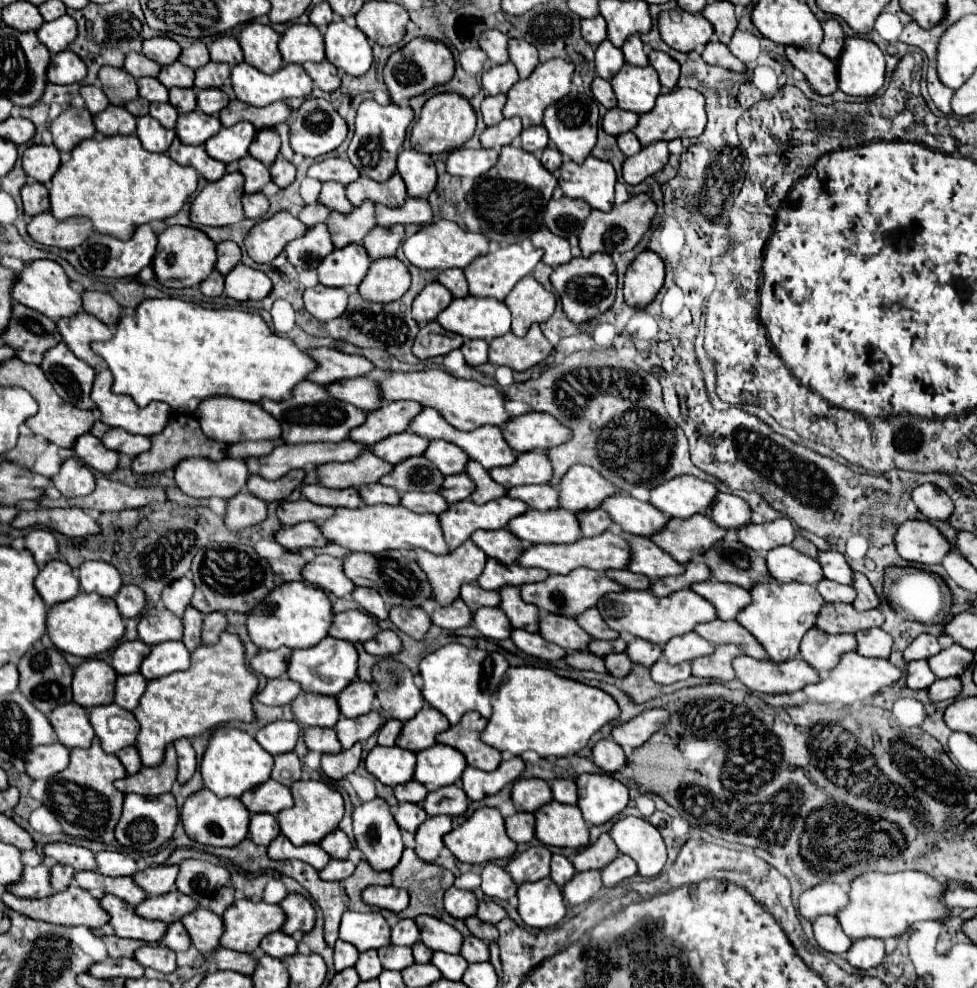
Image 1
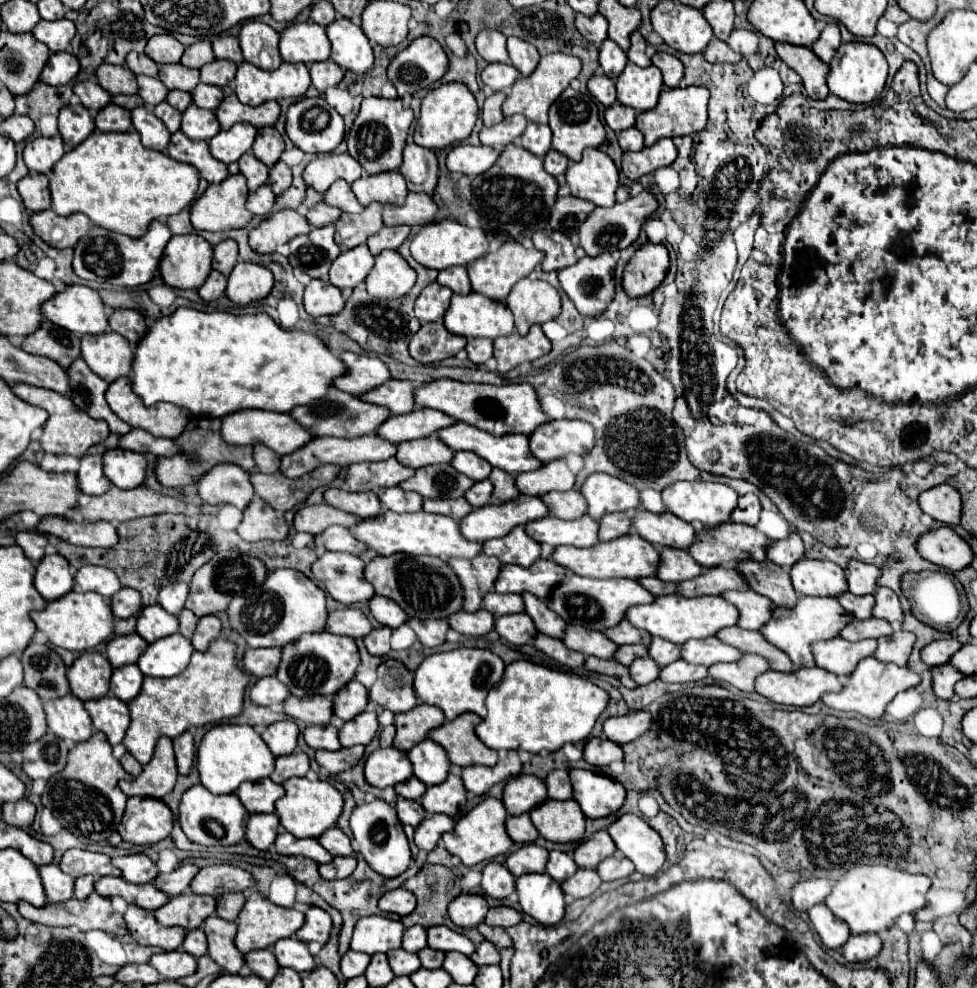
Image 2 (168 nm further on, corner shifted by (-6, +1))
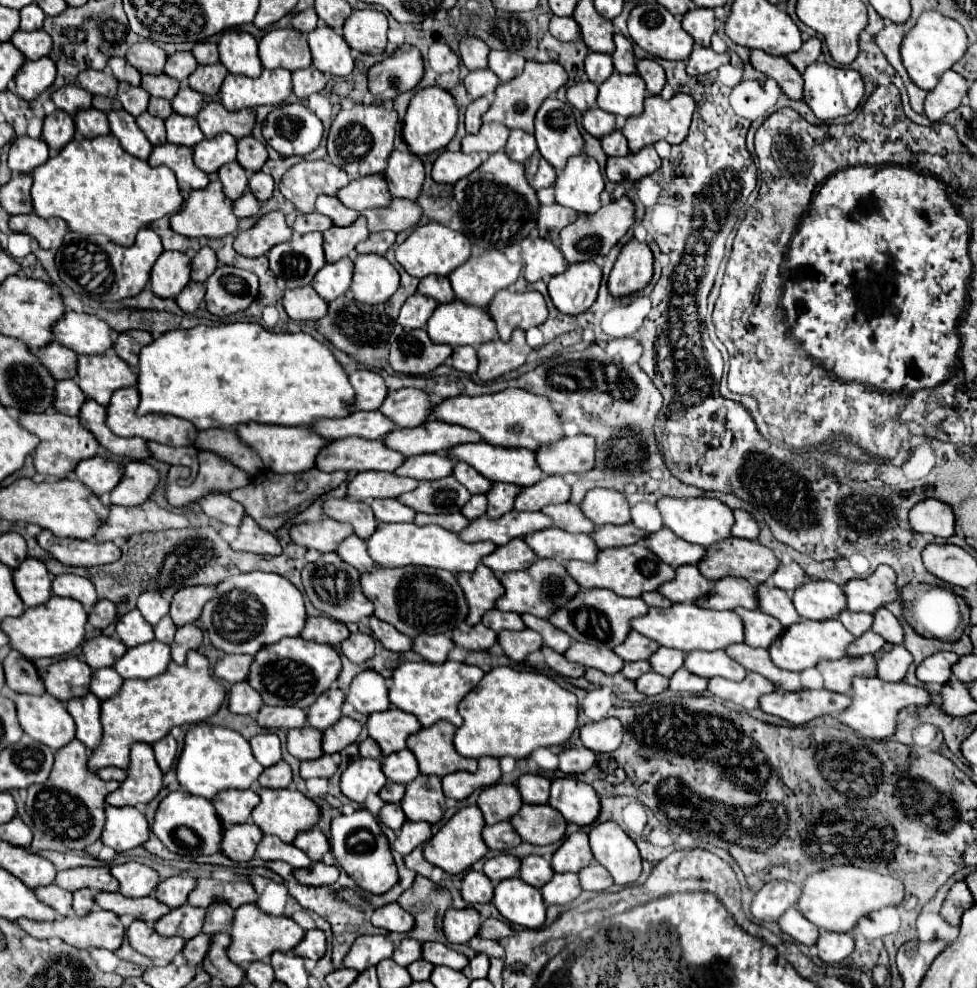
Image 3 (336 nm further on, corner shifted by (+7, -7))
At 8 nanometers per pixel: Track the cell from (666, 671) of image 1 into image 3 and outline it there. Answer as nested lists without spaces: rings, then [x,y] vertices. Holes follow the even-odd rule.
[[[679,669],[669,681],[669,689],[675,693],[697,693],[699,695],[699,693],[707,691],[707,683],[709,683],[709,679],[693,675],[687,669]]]

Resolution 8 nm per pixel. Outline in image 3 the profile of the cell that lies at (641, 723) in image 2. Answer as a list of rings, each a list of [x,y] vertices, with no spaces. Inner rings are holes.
[[[603,719],[597,723],[587,723],[579,727],[579,739],[587,749],[595,753],[615,751],[623,739],[623,727],[619,719]]]

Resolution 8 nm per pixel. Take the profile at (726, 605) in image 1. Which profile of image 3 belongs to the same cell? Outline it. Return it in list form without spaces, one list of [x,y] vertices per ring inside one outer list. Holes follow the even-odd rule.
[[[735,609],[735,613],[743,619],[745,625],[745,643],[751,647],[761,647],[761,649],[769,649],[773,645],[773,639],[777,639],[777,635],[781,635],[783,625],[763,613],[763,611],[749,611],[749,609]]]

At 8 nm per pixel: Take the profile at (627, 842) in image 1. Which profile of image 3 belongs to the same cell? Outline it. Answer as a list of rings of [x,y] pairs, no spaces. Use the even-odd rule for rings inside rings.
[[[605,821],[591,829],[591,851],[617,885],[635,883],[641,873],[641,855],[635,841],[615,823]]]

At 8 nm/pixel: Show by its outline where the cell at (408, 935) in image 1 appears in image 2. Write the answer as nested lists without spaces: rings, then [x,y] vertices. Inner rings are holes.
[[[408,927],[404,931],[404,939],[402,939],[402,949],[410,951],[410,953],[418,953],[420,949],[426,947],[426,929],[424,927]]]

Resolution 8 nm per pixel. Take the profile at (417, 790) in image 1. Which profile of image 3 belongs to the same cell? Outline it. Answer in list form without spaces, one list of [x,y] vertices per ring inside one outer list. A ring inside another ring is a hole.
[[[391,781],[379,791],[379,797],[381,797],[385,803],[399,803],[403,795],[405,795],[405,787],[399,785],[399,783],[391,783]]]

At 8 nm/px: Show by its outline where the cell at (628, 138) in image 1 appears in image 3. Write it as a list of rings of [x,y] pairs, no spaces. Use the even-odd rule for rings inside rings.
[[[613,131],[613,133],[605,135],[605,137],[601,139],[601,145],[603,145],[603,151],[605,151],[609,157],[611,157],[611,155],[623,157],[623,155],[629,153],[627,139],[625,139],[625,135],[623,135],[621,131]]]

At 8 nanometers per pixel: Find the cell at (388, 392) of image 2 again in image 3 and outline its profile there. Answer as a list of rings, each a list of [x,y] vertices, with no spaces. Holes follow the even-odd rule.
[[[407,387],[387,395],[381,405],[381,413],[385,413],[397,427],[419,427],[427,423],[435,403],[421,389]]]

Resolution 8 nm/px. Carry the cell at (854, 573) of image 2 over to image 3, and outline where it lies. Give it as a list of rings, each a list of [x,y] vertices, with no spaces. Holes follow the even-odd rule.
[[[881,565],[875,573],[867,579],[853,579],[849,581],[843,591],[847,595],[849,611],[865,611],[875,613],[877,609],[885,607],[887,603],[899,597],[897,593],[897,575],[891,567]]]

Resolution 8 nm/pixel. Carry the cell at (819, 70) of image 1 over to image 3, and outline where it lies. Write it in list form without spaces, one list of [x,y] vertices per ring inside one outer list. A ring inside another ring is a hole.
[[[753,49],[749,63],[753,65],[753,69],[757,69],[757,71],[765,73],[767,77],[775,79],[779,83],[781,91],[787,97],[801,101],[801,97],[803,97],[803,77],[785,57],[775,57],[775,55],[769,55],[765,51]]]

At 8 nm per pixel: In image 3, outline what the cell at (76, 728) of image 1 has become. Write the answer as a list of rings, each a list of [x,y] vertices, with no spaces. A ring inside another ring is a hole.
[[[17,693],[13,703],[17,707],[17,719],[31,739],[45,743],[51,749],[61,749],[75,739],[73,717],[67,713],[65,703],[53,699],[49,693]]]

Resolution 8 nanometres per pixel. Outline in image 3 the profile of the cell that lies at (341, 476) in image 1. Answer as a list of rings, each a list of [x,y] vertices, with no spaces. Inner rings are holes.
[[[367,471],[357,473],[347,485],[347,497],[355,501],[367,499],[395,499],[407,491],[413,491],[419,485],[417,479],[397,477],[395,473]]]

